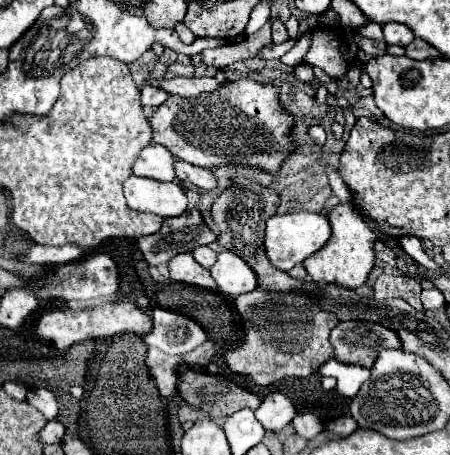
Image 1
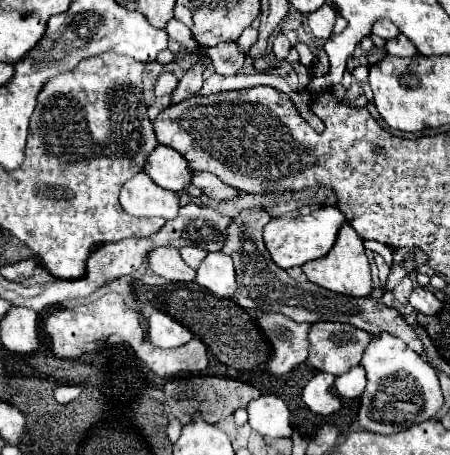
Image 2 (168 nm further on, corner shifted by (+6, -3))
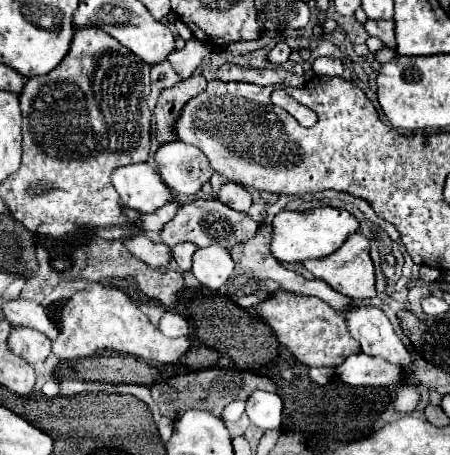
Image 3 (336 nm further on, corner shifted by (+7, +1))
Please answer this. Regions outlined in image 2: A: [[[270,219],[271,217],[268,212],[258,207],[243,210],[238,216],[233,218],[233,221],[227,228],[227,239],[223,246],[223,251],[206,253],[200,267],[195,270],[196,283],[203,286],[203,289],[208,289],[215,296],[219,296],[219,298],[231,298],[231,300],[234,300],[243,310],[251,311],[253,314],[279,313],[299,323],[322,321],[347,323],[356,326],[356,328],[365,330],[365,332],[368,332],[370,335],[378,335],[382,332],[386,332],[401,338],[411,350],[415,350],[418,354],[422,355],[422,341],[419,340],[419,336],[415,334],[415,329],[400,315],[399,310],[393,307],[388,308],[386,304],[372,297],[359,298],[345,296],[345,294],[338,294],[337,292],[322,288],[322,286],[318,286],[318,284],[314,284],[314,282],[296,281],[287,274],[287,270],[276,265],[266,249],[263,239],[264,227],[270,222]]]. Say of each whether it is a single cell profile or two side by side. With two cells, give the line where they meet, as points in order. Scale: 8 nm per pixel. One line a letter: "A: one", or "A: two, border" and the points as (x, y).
A: two, border (223, 250), (231, 257), (235, 271), (236, 286), (231, 297)

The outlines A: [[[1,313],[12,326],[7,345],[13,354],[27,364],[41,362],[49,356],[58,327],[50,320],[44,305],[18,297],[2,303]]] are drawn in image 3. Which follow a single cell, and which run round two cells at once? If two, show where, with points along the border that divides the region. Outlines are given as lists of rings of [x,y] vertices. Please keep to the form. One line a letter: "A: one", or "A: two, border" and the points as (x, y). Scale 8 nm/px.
A: two, border (12, 327), (15, 325), (33, 327), (44, 333), (51, 340)

